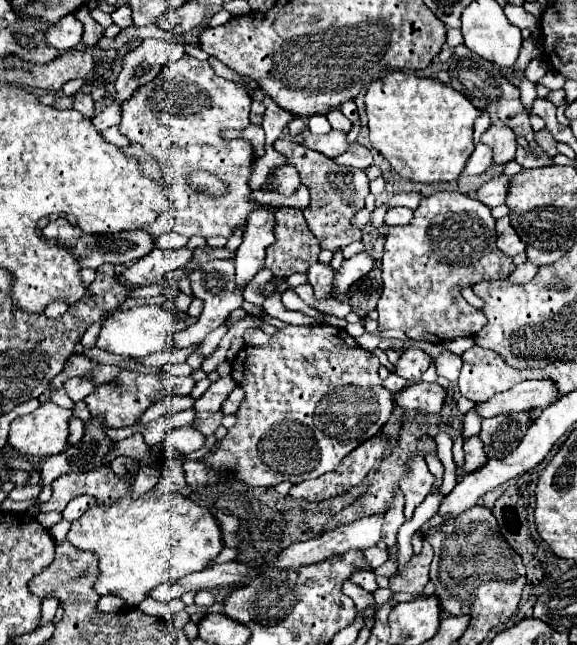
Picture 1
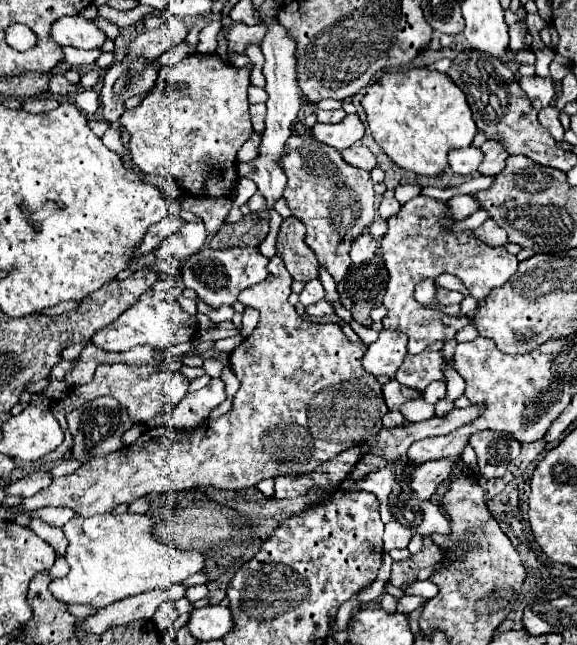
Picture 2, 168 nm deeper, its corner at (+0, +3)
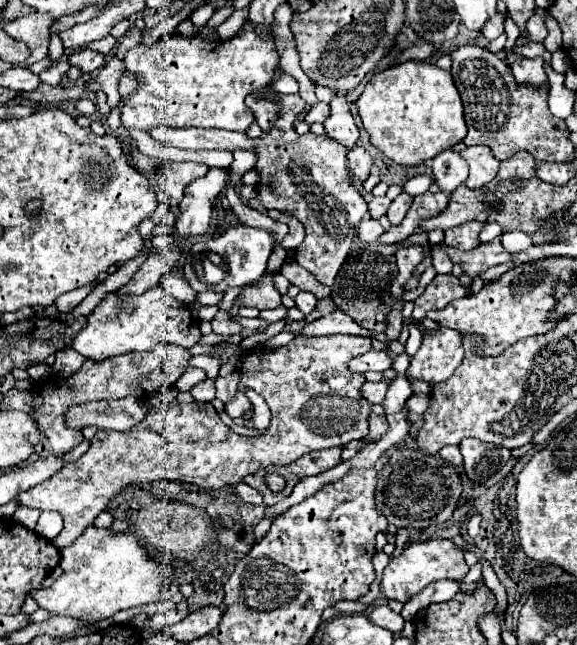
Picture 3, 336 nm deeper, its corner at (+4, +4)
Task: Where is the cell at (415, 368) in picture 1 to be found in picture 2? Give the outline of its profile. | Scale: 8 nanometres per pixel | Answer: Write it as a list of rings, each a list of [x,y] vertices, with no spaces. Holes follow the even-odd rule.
[[[382,330],[380,338],[368,346],[362,366],[366,372],[370,372],[372,376],[394,376],[396,370],[400,368],[400,364],[404,362],[406,356],[406,344],[408,338],[402,332],[392,332],[392,330]]]

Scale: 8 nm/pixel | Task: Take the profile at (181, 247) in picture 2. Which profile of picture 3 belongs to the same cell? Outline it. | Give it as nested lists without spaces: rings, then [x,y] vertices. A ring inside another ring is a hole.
[[[210,167],[210,171],[202,179],[196,179],[186,187],[184,199],[178,205],[180,215],[176,217],[174,237],[178,241],[198,237],[210,231],[212,203],[224,191],[226,181],[228,181],[226,169]]]

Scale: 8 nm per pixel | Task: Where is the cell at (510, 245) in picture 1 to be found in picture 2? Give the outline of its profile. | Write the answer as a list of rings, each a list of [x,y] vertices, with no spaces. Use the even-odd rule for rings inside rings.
[[[486,220],[480,228],[472,230],[472,234],[482,240],[488,246],[506,246],[508,238],[506,238],[506,230],[502,230],[498,224],[494,224],[494,220]]]

